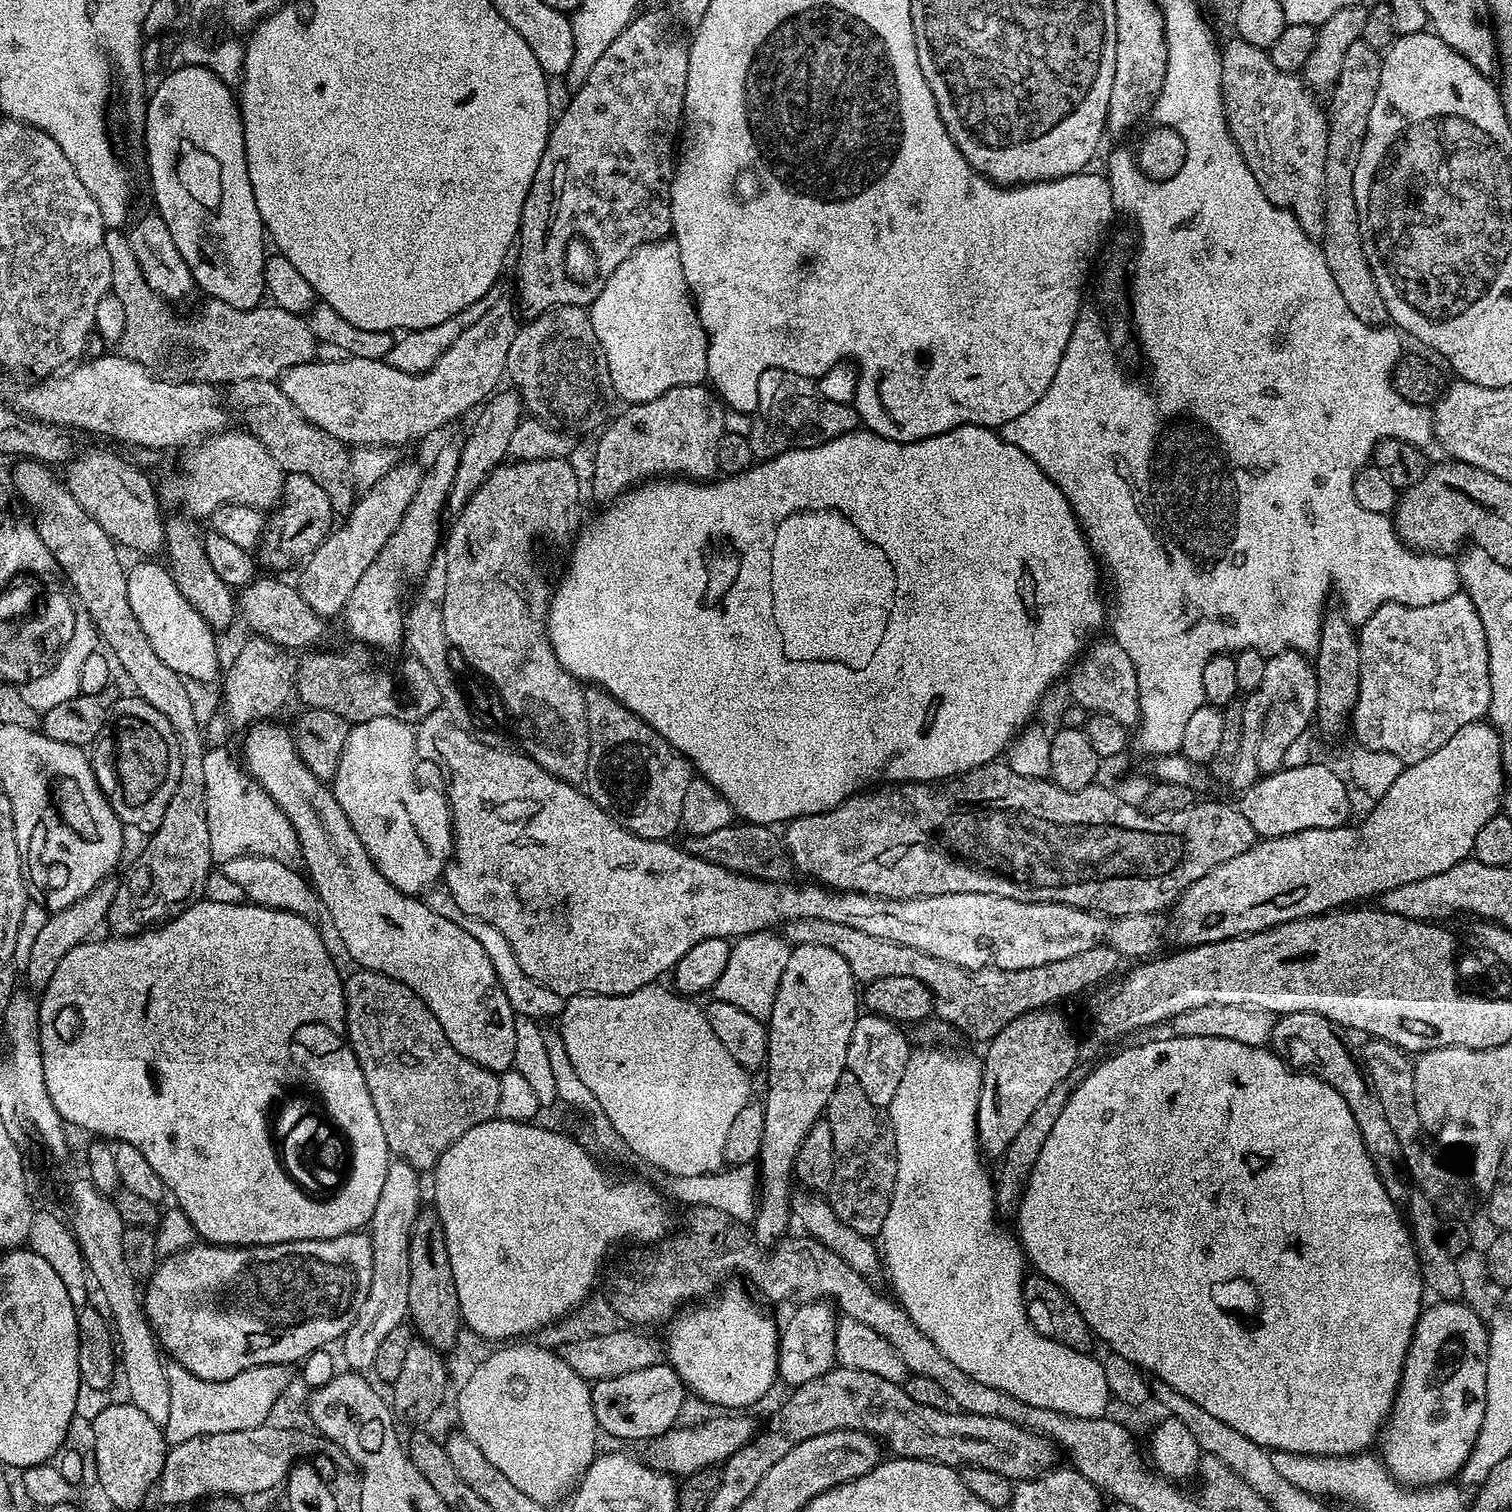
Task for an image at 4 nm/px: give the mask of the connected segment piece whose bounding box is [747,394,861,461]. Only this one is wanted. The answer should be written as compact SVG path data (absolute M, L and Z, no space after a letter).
M813 394L813 396L800 396L797 400L796 397L789 399L788 405L791 414L783 426L759 427L747 436L750 450L757 461L772 460L778 454L789 452L792 448L813 448L847 432L857 431L861 427L860 416L851 403L825 400L821 395Z

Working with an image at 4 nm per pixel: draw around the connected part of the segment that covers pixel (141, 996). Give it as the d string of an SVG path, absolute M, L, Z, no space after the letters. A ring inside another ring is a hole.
M199 900L194 906L190 906L182 914L178 914L173 920L155 928L149 928L147 932L141 932L138 936L121 936L119 938L107 938L108 940L96 940L89 938L83 944L74 946L62 962L58 962L58 970L54 970L54 978L44 988L39 997L40 1006L40 1041L42 1042L42 1074L46 1074L46 1094L50 1094L50 1102L54 1102L54 1110L64 1119L65 1125L76 1128L85 1128L93 1132L93 1137L103 1138L108 1142L119 1142L138 1146L138 1150L150 1162L151 1168L162 1178L165 1189L173 1196L175 1207L180 1208L190 1218L197 1237L209 1244L223 1244L226 1248L246 1248L254 1244L281 1244L282 1242L294 1242L295 1240L333 1240L339 1236L345 1236L351 1232L359 1232L369 1223L374 1214L374 1206L378 1206L378 1194L382 1194L382 1182L386 1180L386 1170L390 1163L390 1153L386 1134L382 1134L382 1126L378 1123L378 1113L374 1111L374 1102L370 1098L370 1090L366 1090L366 1078L362 1074L362 1066L358 1066L358 1058L354 1050L346 1046L348 1027L346 1026L346 1002L344 1001L345 977L340 976L324 940L320 937L317 925L286 910L267 908L261 904L245 902L231 904L230 902L210 902Z

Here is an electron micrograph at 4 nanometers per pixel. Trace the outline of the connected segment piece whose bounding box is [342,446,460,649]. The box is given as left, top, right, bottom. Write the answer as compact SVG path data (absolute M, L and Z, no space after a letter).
M459 447L444 448L432 460L432 469L425 471L420 479L418 494L410 502L398 530L382 546L378 558L366 566L366 574L358 578L354 594L346 602L342 620L348 623L348 632L356 640L361 640L369 649L396 648L405 643L405 609L400 609L400 591L404 580L420 580L428 572L432 559L437 559L442 548L440 519L446 513L448 491L454 482L460 458Z

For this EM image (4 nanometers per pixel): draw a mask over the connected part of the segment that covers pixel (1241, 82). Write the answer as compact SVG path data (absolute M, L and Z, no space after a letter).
M1239 38L1231 39L1222 44L1220 52L1220 89L1224 95L1224 117L1228 120L1228 133L1234 138L1246 166L1250 166L1258 186L1262 186L1262 194L1266 194L1274 206L1294 214L1298 226L1302 226L1308 236L1323 237L1328 141L1328 117L1325 109L1316 105L1317 97L1296 72L1278 69L1265 49L1250 46L1250 42Z

